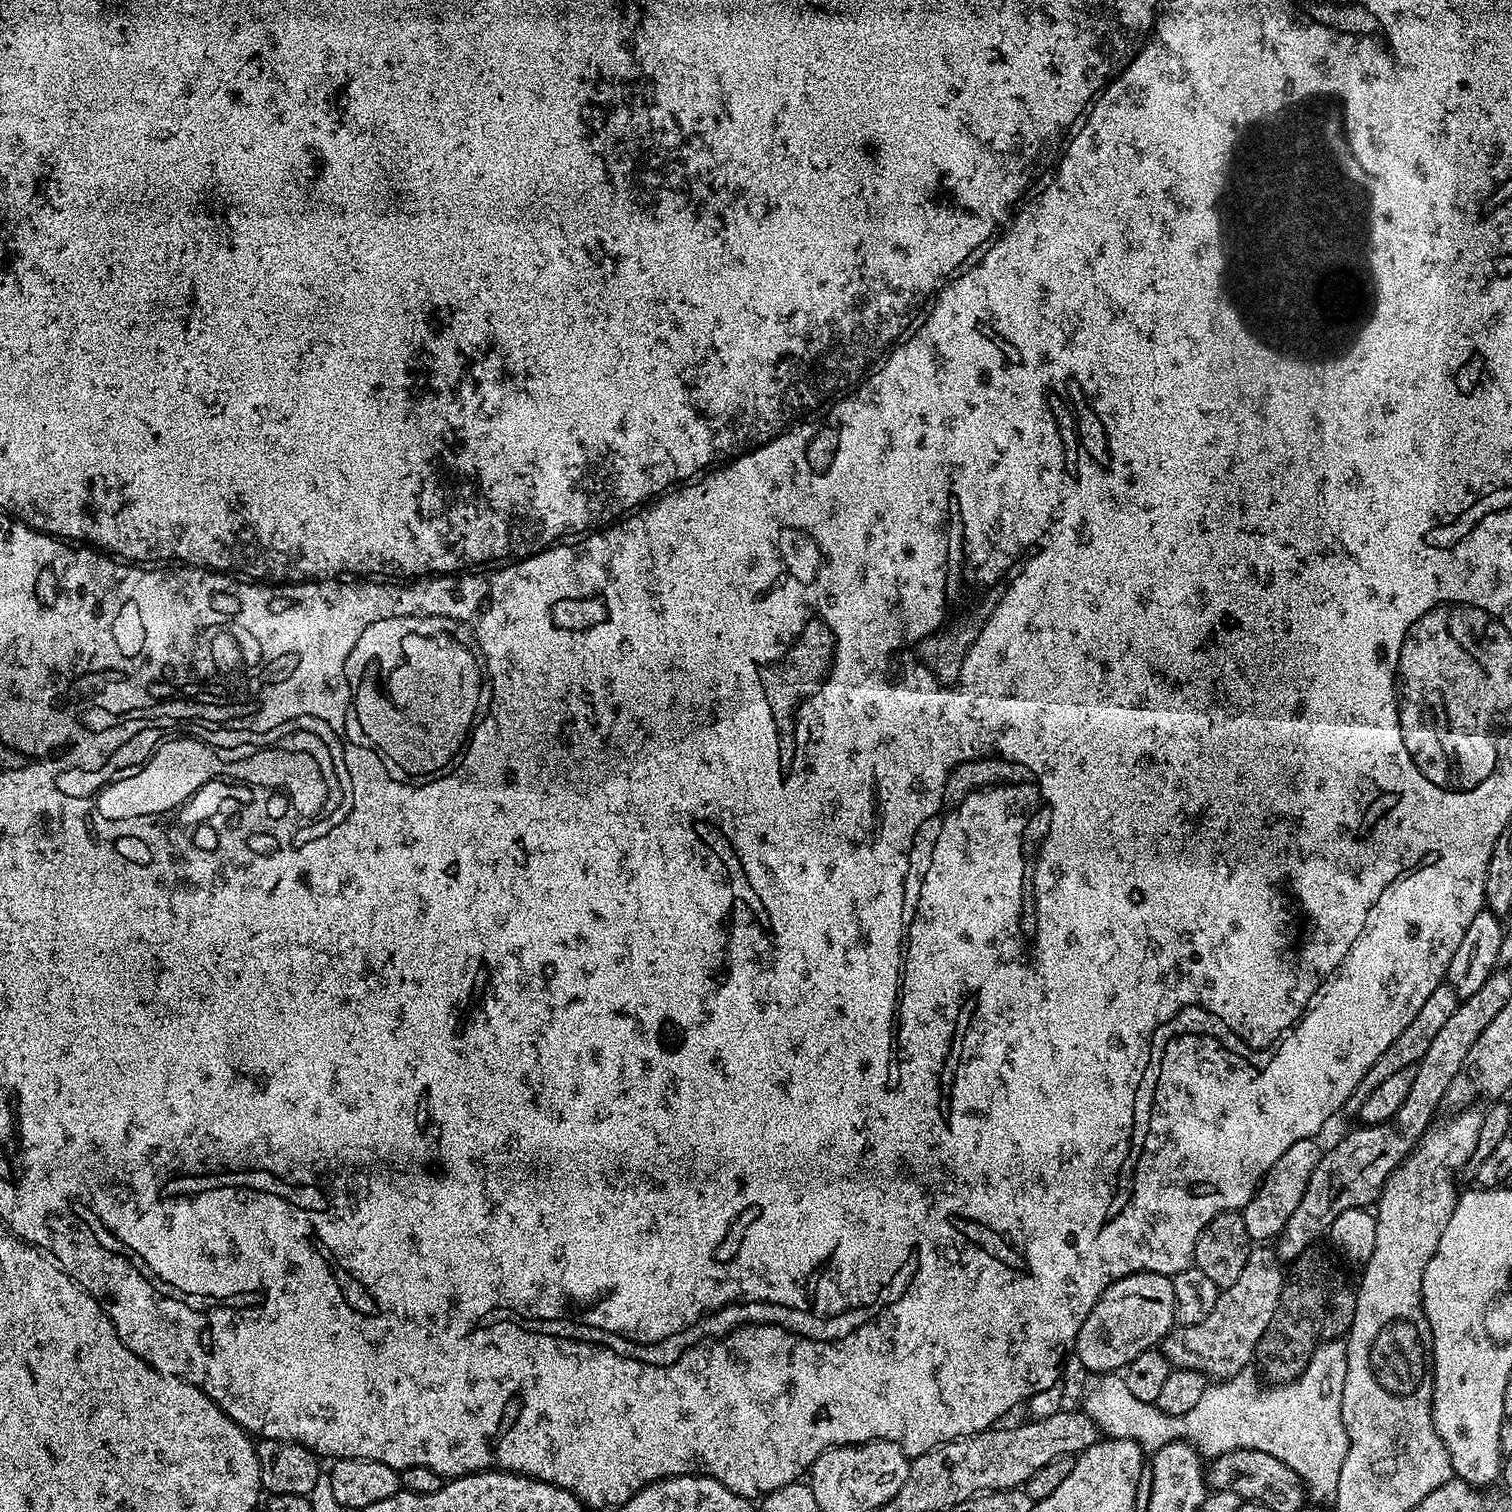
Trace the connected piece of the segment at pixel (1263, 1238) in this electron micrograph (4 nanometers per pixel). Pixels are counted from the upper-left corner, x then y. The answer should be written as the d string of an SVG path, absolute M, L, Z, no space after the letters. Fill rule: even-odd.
M1319 1139L1299 1140L1270 1166L1270 1170L1261 1180L1256 1188L1255 1194L1250 1198L1250 1202L1242 1210L1244 1221L1246 1222L1246 1234L1254 1242L1272 1242L1280 1235L1280 1232L1290 1222L1290 1214L1298 1207L1298 1202L1302 1202L1302 1194L1306 1194L1306 1186L1310 1182L1310 1174L1318 1166L1322 1155Z

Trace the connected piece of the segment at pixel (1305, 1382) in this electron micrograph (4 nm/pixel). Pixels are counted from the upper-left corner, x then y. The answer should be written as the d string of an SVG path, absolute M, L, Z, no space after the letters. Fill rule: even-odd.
M1343 1339L1326 1342L1308 1359L1304 1373L1297 1380L1288 1384L1269 1387L1269 1392L1259 1392L1256 1388L1248 1388L1247 1371L1239 1372L1228 1380L1209 1383L1206 1394L1193 1406L1187 1414L1171 1416L1155 1404L1138 1402L1134 1394L1126 1386L1123 1375L1104 1374L1097 1384L1088 1388L1084 1396L1082 1411L1100 1428L1105 1437L1114 1440L1132 1440L1151 1454L1175 1440L1183 1440L1192 1445L1201 1457L1215 1458L1234 1452L1239 1448L1246 1450L1262 1450L1262 1454L1271 1454L1278 1462L1286 1462L1294 1474L1298 1474L1304 1483L1304 1490L1309 1501L1316 1504L1332 1506L1338 1494L1338 1474L1342 1474L1342 1462L1346 1462L1348 1439L1346 1426L1342 1426L1342 1386L1346 1382L1346 1358L1348 1346Z

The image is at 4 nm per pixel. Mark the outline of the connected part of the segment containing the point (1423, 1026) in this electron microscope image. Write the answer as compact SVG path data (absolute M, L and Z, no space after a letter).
M1446 982L1440 984L1438 990L1434 990L1434 994L1430 994L1430 998L1426 998L1422 1010L1418 1010L1418 1014L1414 1014L1410 1026L1406 1026L1406 1030L1402 1030L1402 1034L1398 1034L1398 1038L1394 1038L1394 1042L1390 1042L1390 1046L1386 1046L1386 1054L1382 1054L1382 1058L1378 1058L1372 1063L1370 1070L1366 1070L1366 1074L1362 1074L1362 1082L1358 1082L1354 1094L1350 1094L1350 1098L1343 1106L1343 1111L1349 1112L1352 1118L1359 1117L1362 1102L1366 1102L1366 1098L1370 1098L1370 1090L1377 1088L1385 1078L1398 1074L1398 1070L1406 1070L1419 1064L1426 1054L1426 1050L1430 1050L1430 1045L1434 1043L1436 1035L1442 1031L1442 1026L1446 1026L1446 1021L1452 1017L1454 1010L1460 1005L1460 1001L1461 997L1457 996L1449 984Z

